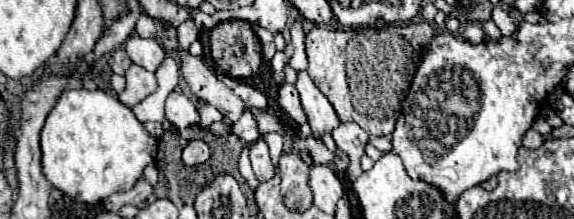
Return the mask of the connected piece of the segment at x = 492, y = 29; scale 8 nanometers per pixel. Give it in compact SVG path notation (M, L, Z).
M485 21L481 25L481 29L485 33L485 41L501 41L501 37L503 37L501 31L499 31L499 27L493 21Z

